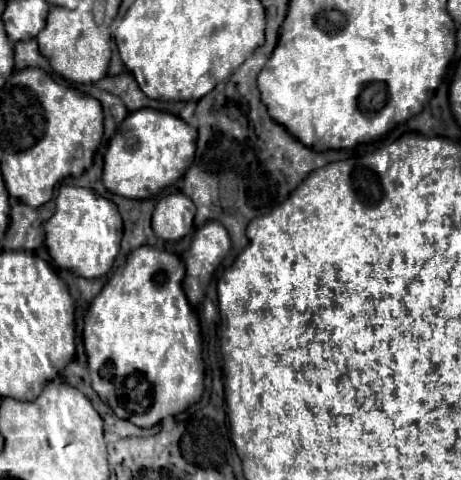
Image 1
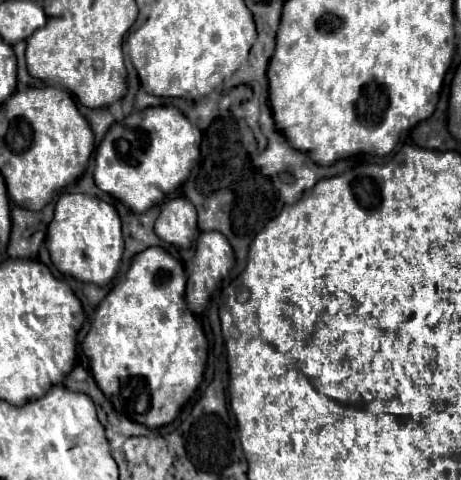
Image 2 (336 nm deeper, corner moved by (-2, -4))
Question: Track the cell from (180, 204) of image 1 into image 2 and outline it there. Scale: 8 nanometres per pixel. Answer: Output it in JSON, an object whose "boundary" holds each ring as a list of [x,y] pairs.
{"boundary":[[[185,197],[167,201],[155,221],[155,233],[165,243],[189,249],[197,237],[197,211]]]}

